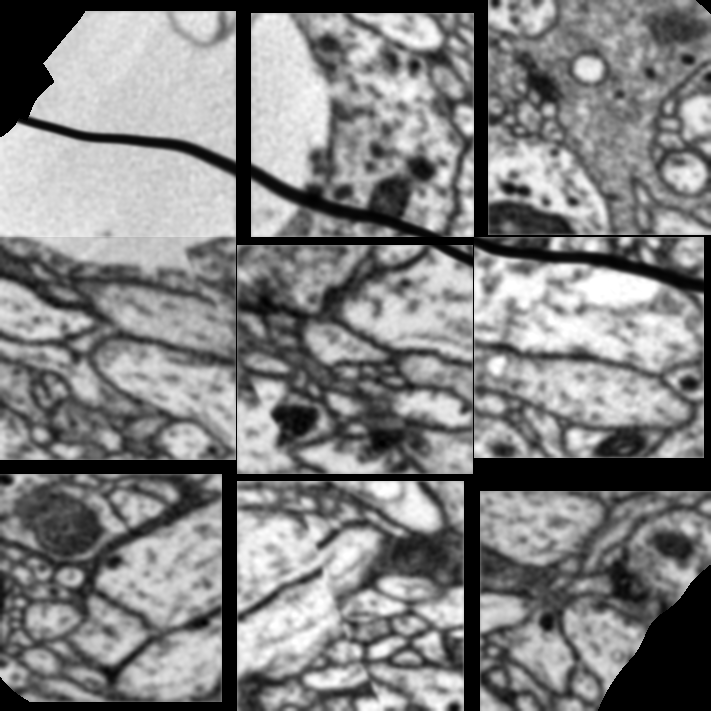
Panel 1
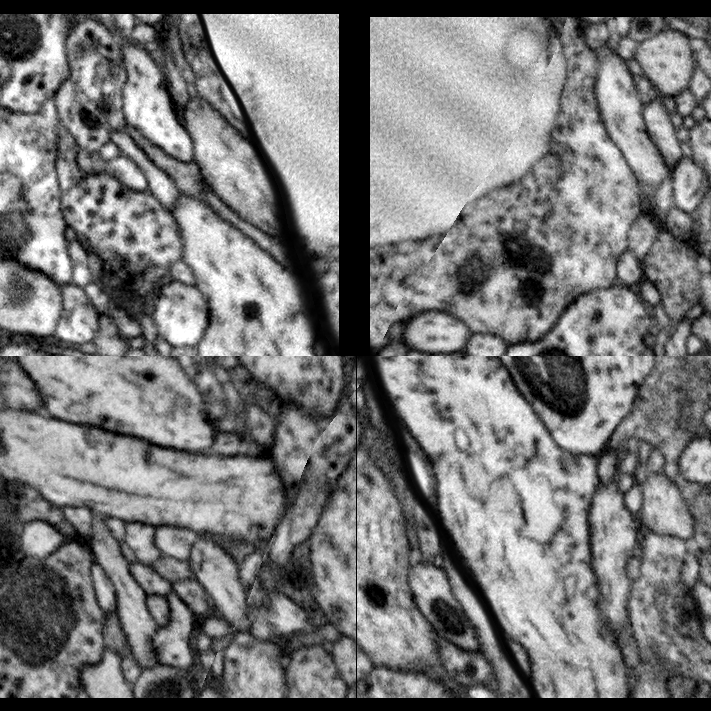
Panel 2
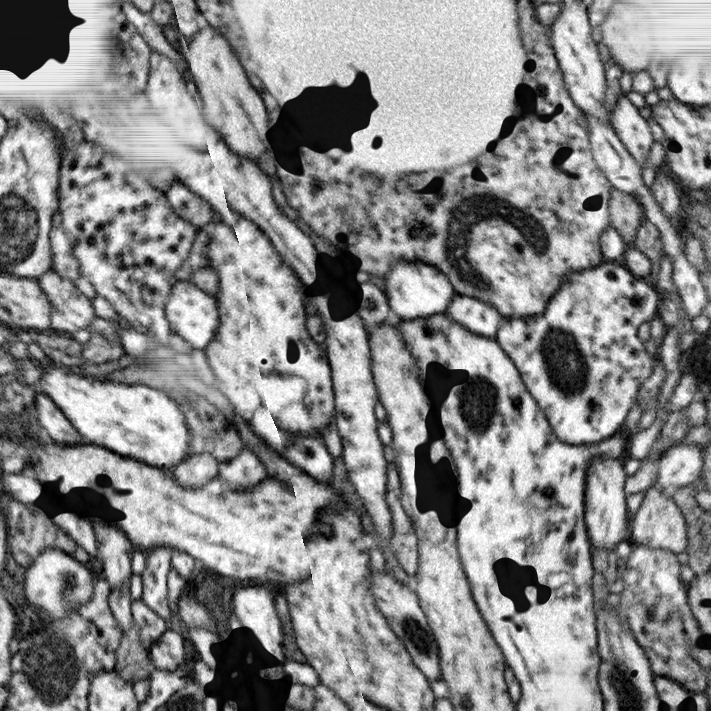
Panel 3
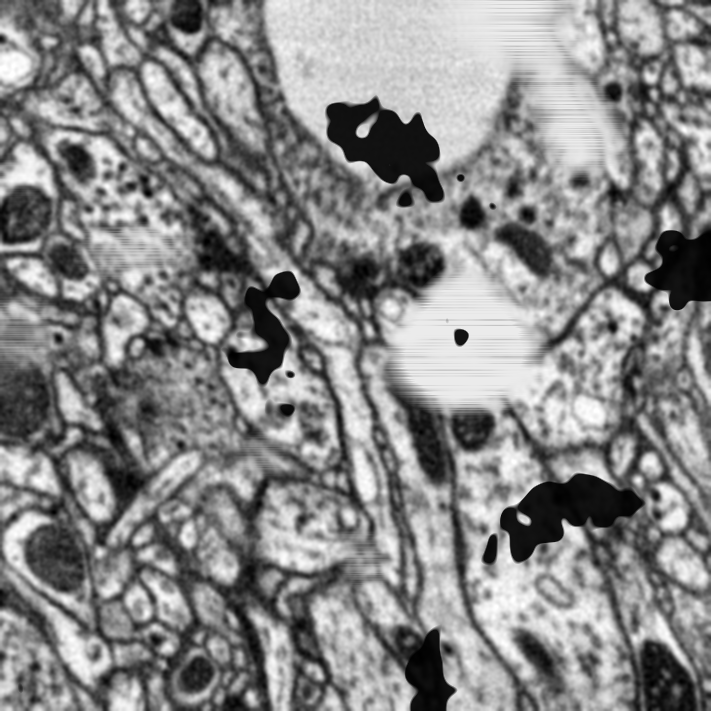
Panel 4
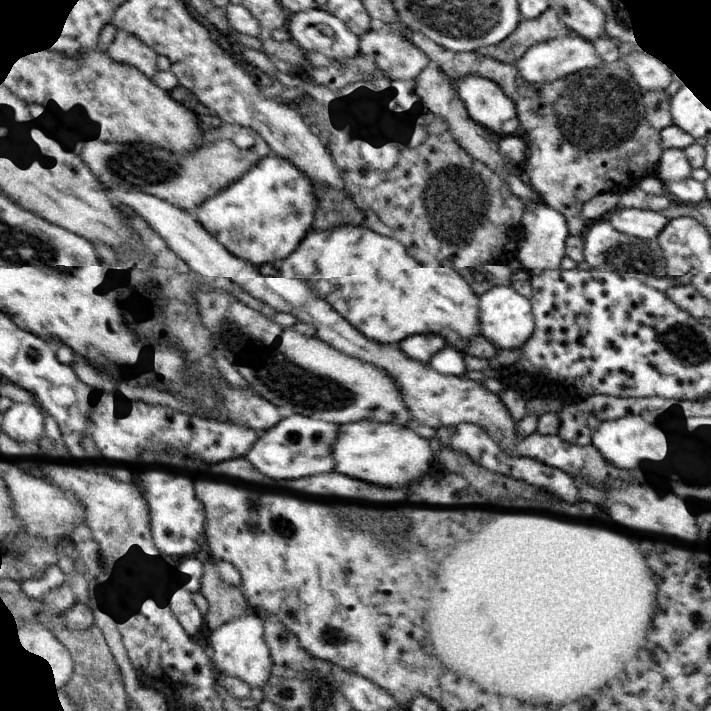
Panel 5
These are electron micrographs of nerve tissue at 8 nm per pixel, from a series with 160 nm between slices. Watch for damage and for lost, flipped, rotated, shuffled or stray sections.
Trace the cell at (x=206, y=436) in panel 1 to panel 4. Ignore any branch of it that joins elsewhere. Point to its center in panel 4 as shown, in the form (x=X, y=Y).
(x=210, y=317)

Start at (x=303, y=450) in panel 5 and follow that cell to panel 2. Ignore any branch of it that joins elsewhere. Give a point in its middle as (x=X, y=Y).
(x=487, y=349)

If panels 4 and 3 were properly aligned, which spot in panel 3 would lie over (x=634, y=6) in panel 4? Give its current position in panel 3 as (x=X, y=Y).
(x=617, y=14)

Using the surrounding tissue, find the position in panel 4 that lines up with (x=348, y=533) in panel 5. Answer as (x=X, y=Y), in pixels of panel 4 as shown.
(x=488, y=222)

